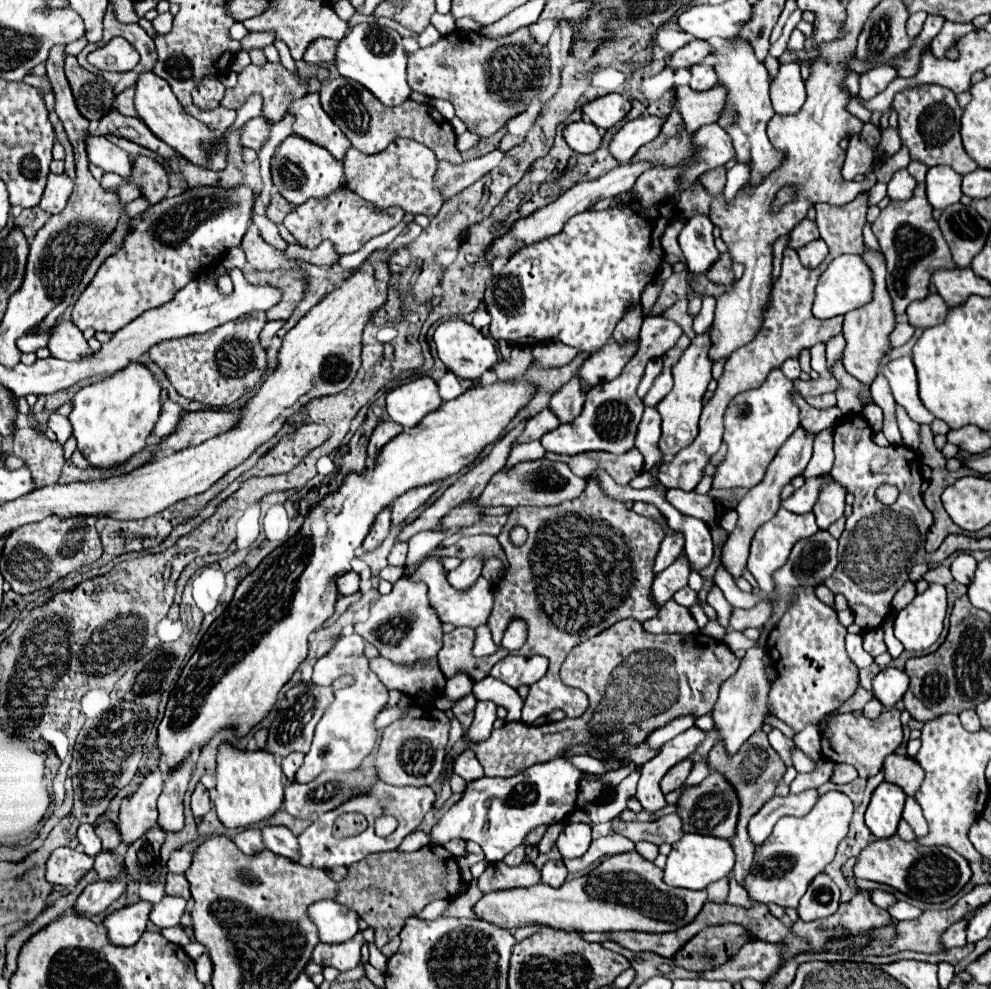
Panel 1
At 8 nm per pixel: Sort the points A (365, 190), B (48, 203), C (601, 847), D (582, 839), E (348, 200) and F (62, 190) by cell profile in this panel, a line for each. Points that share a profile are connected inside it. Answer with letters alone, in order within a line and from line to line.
A
B F
C
D
E

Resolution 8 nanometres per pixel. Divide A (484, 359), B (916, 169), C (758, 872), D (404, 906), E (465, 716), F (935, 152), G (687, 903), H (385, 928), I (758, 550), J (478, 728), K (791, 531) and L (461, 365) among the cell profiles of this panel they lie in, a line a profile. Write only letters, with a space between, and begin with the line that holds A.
A L
B
C
D H
E
F
G
I K
J

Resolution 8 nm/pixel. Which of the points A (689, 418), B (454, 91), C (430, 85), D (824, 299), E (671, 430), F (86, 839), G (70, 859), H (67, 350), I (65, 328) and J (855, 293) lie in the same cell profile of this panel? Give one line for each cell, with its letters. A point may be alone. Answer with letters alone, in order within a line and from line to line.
A E
B C
D J
F
G
H I

